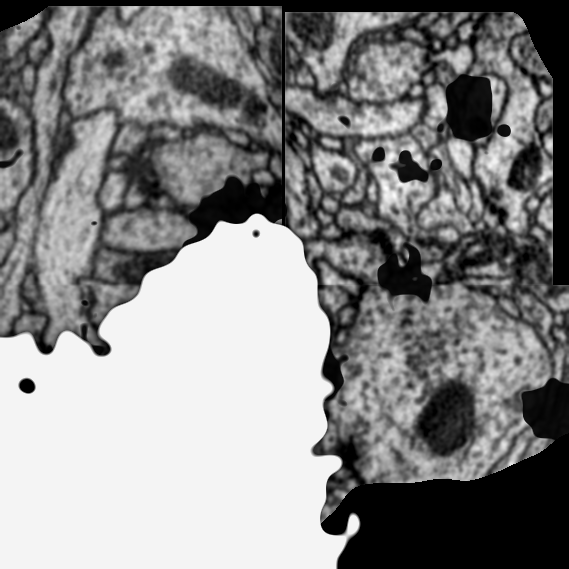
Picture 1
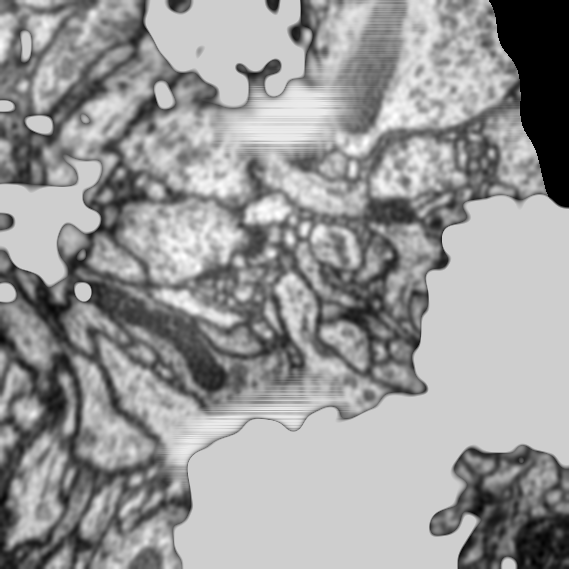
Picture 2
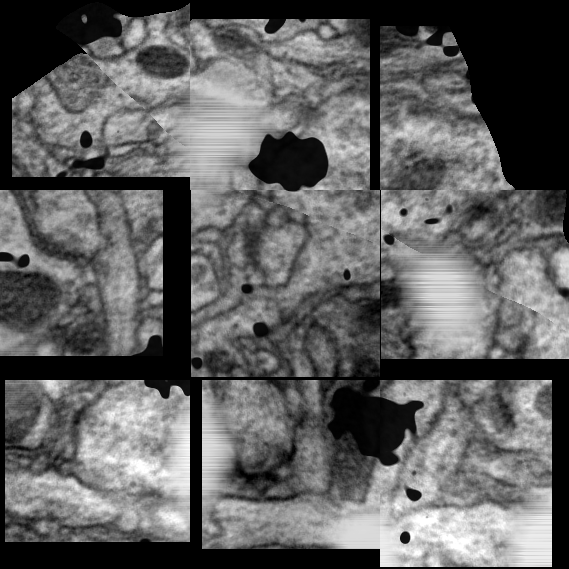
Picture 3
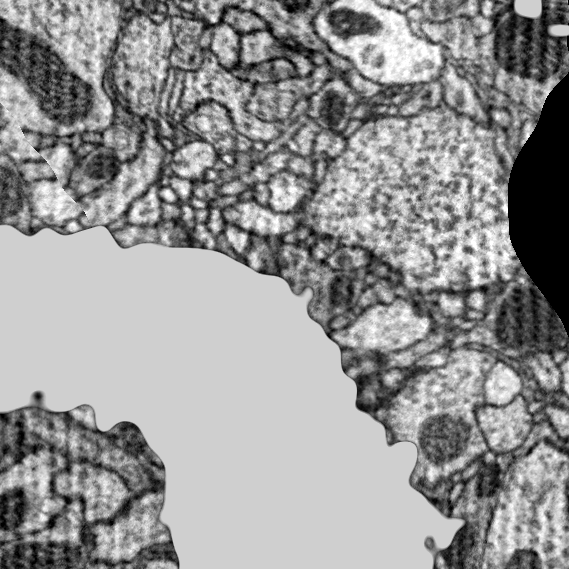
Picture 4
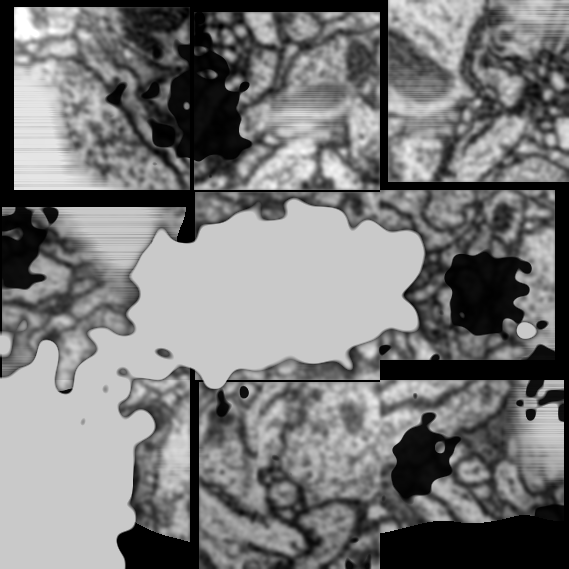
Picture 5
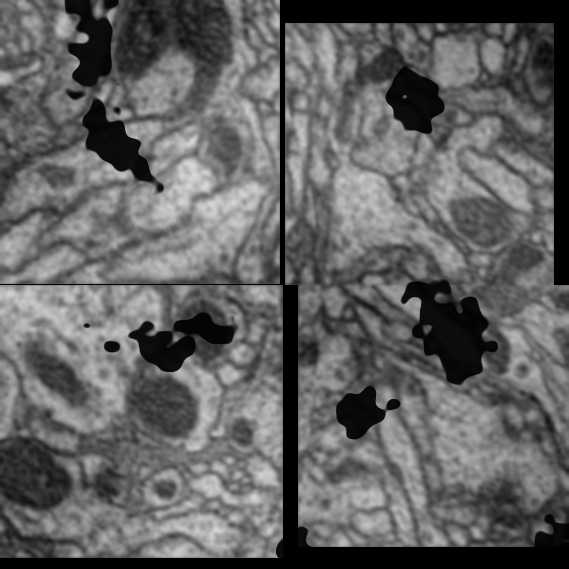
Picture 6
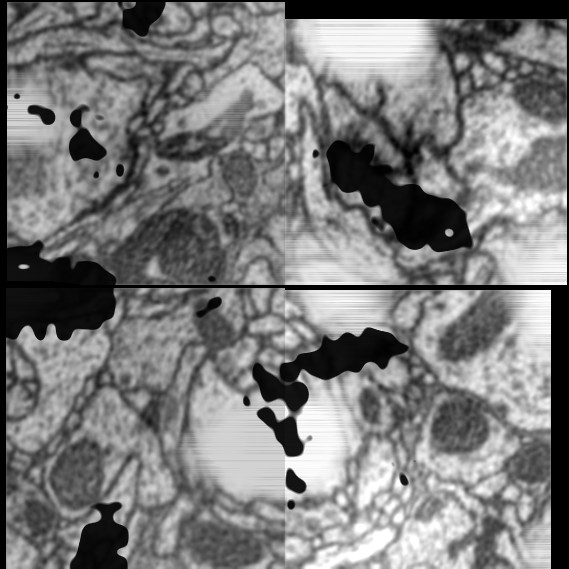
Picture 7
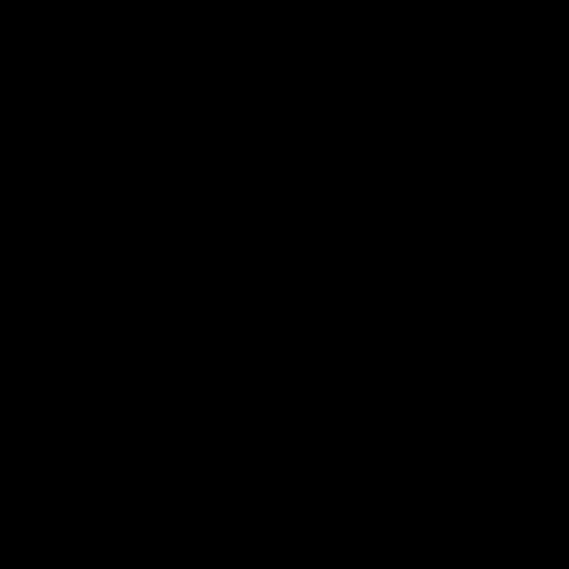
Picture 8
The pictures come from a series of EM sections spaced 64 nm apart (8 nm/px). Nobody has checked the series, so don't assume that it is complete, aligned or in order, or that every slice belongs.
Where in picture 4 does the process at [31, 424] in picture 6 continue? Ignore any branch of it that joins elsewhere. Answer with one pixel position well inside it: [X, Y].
[32, 172]

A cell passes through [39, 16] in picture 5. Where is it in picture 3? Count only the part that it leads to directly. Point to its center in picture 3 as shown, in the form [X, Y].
[224, 81]

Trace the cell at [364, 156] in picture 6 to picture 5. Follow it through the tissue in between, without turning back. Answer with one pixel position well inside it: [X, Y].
[322, 85]

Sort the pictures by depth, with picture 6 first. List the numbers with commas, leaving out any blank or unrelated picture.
6, 7, 5, 4, 2, 3, 1

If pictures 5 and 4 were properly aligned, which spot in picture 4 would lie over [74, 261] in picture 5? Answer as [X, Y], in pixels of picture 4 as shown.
[439, 302]

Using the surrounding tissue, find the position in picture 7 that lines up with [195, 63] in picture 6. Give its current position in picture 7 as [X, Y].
[513, 158]

